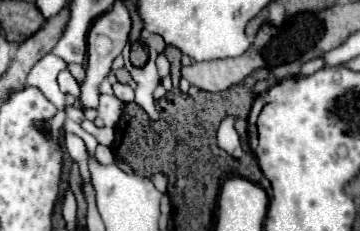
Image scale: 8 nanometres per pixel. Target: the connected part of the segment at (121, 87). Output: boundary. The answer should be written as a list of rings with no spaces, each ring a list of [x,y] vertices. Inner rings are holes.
[[[117,82],[117,84],[113,84],[113,90],[115,90],[115,96],[117,96],[121,102],[125,102],[125,104],[133,102],[133,88],[131,88],[131,86]]]

